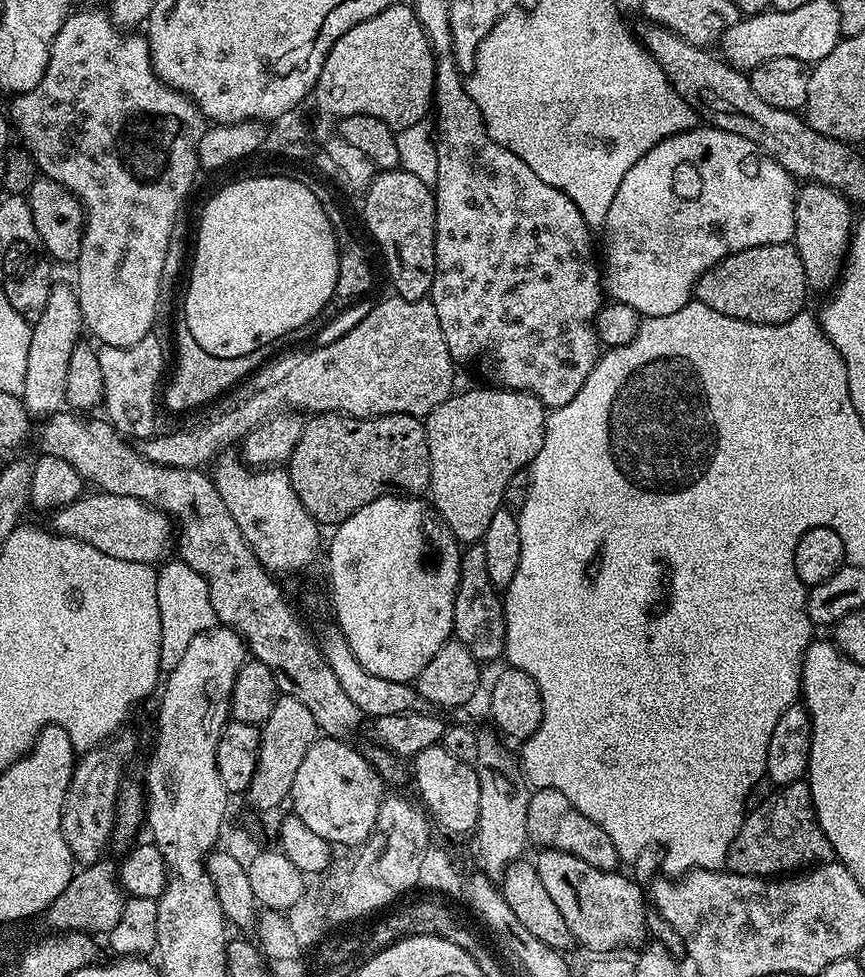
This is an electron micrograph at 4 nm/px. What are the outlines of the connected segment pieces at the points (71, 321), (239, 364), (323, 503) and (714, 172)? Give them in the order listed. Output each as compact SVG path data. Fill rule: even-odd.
M53 283L42 318L32 324L30 354L26 354L26 382L22 399L29 413L36 415L37 412L40 418L47 418L65 407L66 369L70 366L70 354L74 354L76 345L81 343L83 328L84 319L75 287L71 283Z
M182 318L177 319L176 324L176 369L171 372L166 380L166 387L162 392L162 404L168 408L173 408L176 412L188 412L191 408L200 408L203 404L208 404L211 400L219 398L223 392L231 390L235 384L240 384L247 378L251 372L256 372L268 360L270 354L268 348L259 348L250 354L242 354L238 358L218 358L214 354L210 354L206 350L202 350L202 346L198 346L198 342L194 342L194 334L190 334L188 324Z
M322 412L313 415L298 438L286 471L294 486L294 494L302 498L302 506L321 525L338 526L362 506L389 494L424 494L429 491L430 450L424 420L410 414L389 416L346 416L343 412Z
M697 126L658 142L626 170L622 186L607 201L602 216L602 284L607 295L617 304L634 306L644 318L682 310L693 299L698 278L718 261L754 246L786 244L795 237L797 191L797 181L785 168L754 142L733 132Z

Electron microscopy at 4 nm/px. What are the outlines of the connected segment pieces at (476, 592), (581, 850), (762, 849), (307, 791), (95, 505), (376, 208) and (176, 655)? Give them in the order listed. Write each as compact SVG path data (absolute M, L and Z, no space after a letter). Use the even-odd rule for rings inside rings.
M483 543L469 544L460 554L460 581L454 602L454 622L452 631L477 662L501 659L506 642L506 622L504 621L504 601L501 593L490 582L490 570L486 567L486 550Z
M541 788L529 795L528 839L533 845L540 844L536 846L541 849L553 848L582 858L598 866L598 870L614 872L621 863L618 850L614 850L614 842L610 842L610 834L606 834L602 826L590 822L590 818L578 811L570 802L570 798L566 798L566 794L558 794L558 790L553 788Z
M795 780L793 784L785 784L783 786L777 787L775 790L772 790L768 797L765 798L765 801L762 802L757 809L749 811L745 815L742 826L738 830L738 834L734 838L734 842L730 846L728 851L728 863L726 865L727 871L737 872L743 876L762 876L765 878L776 878L781 874L796 874L801 870L807 870L813 866L819 866L821 864L829 863L833 859L834 853L832 847L830 846L830 838L826 838L824 831L820 829L820 824L816 820L816 807L812 801L812 791L808 789L807 783L804 780Z
M318 738L306 750L298 774L294 774L291 811L314 834L326 838L329 844L363 845L376 828L380 803L386 795L386 785L372 767L369 757L344 744L340 738Z
M99 490L93 491L93 493L93 496L81 495L71 504L55 509L51 513L53 524L51 527L59 535L86 542L90 546L94 546L114 558L122 558L126 562L155 565L168 556L166 554L171 548L173 551L174 524L168 513L161 512L153 504L147 504L138 498L119 496Z
M380 170L375 173L372 184L363 193L364 224L376 239L388 276L392 279L391 291L407 300L422 300L431 293L436 273L436 198L426 182L414 178L414 174L403 170Z
M181 560L163 563L157 571L155 593L158 594L159 620L162 634L159 644L159 666L161 671L172 671L182 660L190 642L199 633L215 625L213 603L210 602L207 580Z

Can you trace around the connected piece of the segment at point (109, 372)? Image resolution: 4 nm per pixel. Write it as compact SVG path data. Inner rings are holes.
M156 334L142 338L142 342L134 342L134 346L110 346L105 344L96 348L98 367L102 370L102 386L104 399L102 408L105 408L106 419L121 436L125 438L147 438L157 431L156 404L158 408L158 393L162 388L164 372L164 348Z

